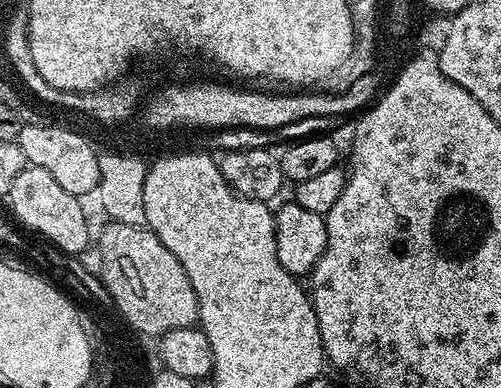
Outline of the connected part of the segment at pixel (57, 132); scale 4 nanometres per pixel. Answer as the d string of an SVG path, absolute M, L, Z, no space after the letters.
M50 123L41 125L26 125L18 133L16 138L20 150L24 151L29 164L36 167L44 167L64 191L68 191L73 197L85 198L85 193L93 194L98 188L98 181L101 179L98 159L99 150L94 150L90 146L91 138L83 135L78 129L65 129L64 127L54 127Z

